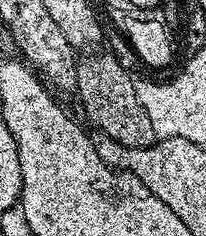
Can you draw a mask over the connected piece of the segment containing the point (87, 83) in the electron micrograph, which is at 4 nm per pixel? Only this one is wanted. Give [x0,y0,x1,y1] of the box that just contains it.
[76,52,156,150]

